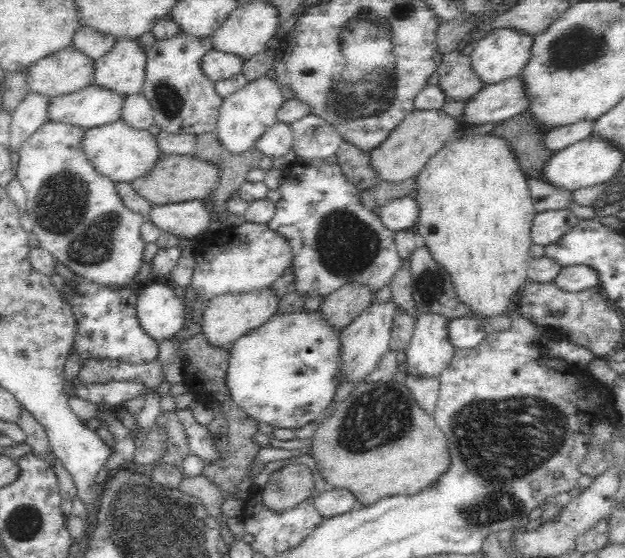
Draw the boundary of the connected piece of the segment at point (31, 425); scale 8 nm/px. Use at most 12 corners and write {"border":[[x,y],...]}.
{"border":[[22,408],[22,442],[54,469],[56,458],[44,427]]}

